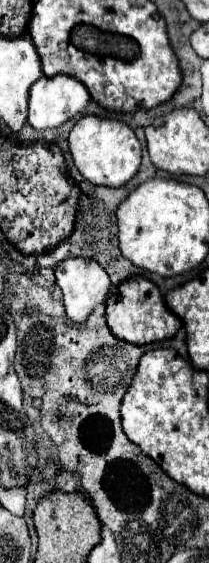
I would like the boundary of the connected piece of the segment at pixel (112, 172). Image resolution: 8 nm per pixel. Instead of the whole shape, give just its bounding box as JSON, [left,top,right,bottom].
[68,117,142,187]

